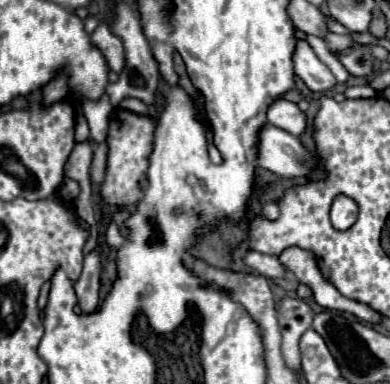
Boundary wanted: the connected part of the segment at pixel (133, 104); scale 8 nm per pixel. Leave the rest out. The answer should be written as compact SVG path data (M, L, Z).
M132 97L124 99L124 101L120 103L120 107L124 107L124 109L130 109L130 111L134 111L134 113L140 113L140 115L148 115L148 107L146 107L142 101L138 101L138 99L132 99Z

